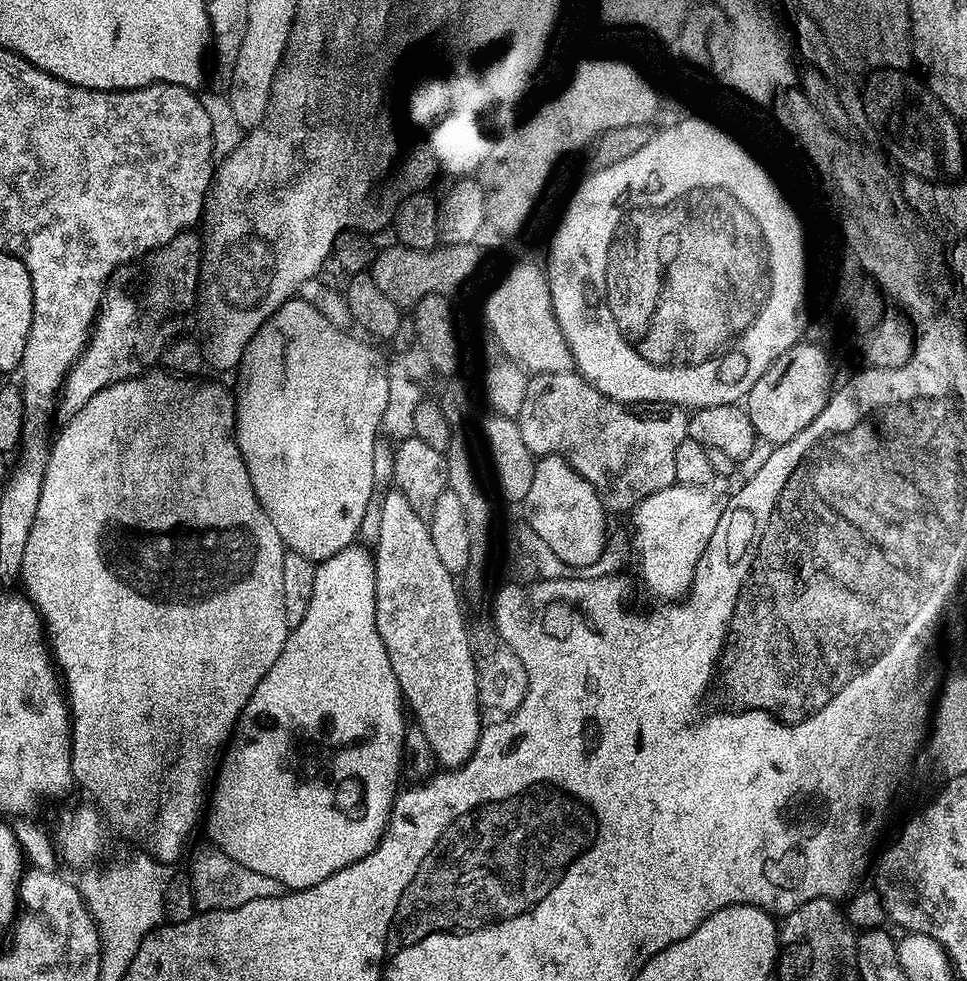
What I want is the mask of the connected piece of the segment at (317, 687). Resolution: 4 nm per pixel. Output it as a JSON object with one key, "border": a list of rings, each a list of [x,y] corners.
{"border":[[[353,542],[349,548],[344,548],[330,557],[327,562],[319,565],[314,574],[314,594],[310,597],[306,618],[302,618],[302,622],[298,622],[298,626],[289,631],[286,646],[282,654],[278,654],[278,662],[270,666],[266,678],[258,682],[255,694],[250,698],[250,702],[246,702],[242,710],[240,720],[236,723],[236,731],[226,745],[226,751],[219,761],[218,771],[214,776],[214,787],[210,792],[210,807],[206,812],[208,836],[212,839],[209,841],[234,862],[241,863],[247,869],[257,871],[269,878],[276,878],[284,883],[288,890],[318,886],[318,882],[326,882],[330,874],[338,874],[338,870],[366,858],[366,854],[370,854],[378,847],[384,832],[388,829],[388,820],[392,817],[392,808],[395,806],[398,789],[401,787],[406,731],[404,712],[406,714],[406,705],[404,697],[400,694],[398,678],[390,666],[386,646],[376,629],[374,556],[367,547]]]}

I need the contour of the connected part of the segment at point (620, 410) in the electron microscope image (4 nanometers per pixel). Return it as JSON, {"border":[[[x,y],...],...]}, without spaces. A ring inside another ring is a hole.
{"border":[[[579,372],[533,375],[526,386],[526,398],[522,410],[515,416],[518,430],[526,442],[526,450],[539,458],[563,456],[569,466],[590,482],[609,513],[631,513],[650,494],[667,493],[668,487],[676,484],[674,454],[678,446],[688,439],[688,412],[678,404],[654,404],[651,406],[629,406],[611,400],[585,380]]]}

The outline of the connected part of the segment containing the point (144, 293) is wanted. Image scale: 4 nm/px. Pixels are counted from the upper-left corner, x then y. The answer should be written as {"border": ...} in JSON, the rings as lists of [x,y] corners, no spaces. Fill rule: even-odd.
{"border":[[[183,230],[160,248],[114,269],[102,289],[88,342],[64,377],[62,404],[68,410],[86,406],[106,386],[133,380],[159,365],[162,350],[183,333],[188,311],[197,303],[201,251],[201,237]]]}

